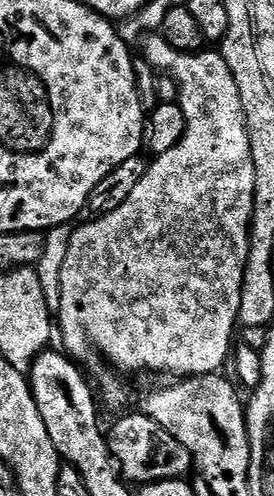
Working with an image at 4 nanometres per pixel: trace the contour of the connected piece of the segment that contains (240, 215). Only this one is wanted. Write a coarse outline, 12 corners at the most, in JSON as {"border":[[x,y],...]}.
{"border":[[220,50],[146,61],[185,132],[70,237],[60,346],[220,372],[253,215]]}

